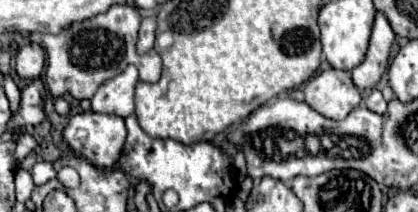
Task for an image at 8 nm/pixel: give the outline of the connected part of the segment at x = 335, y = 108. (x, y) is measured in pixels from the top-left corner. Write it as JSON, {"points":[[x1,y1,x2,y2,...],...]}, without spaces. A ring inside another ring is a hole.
{"points":[[326,69,304,85,306,103,328,119,344,119,360,103,360,93,352,83,350,71]]}

